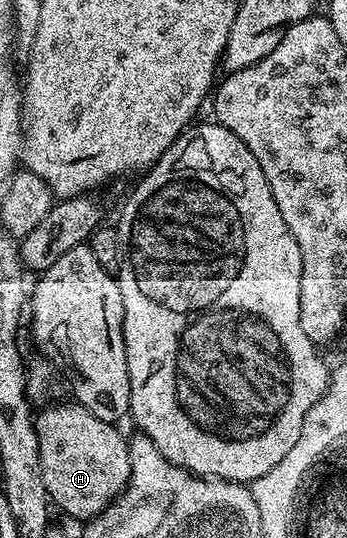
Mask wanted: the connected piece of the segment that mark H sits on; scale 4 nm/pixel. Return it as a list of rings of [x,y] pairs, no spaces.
[[[75,401],[55,403],[45,406],[41,410],[45,411],[35,416],[36,436],[42,461],[42,481],[46,481],[46,493],[49,500],[57,508],[60,506],[64,515],[91,521],[101,515],[115,499],[119,499],[124,486],[128,484],[130,477],[129,440],[126,435],[124,439],[116,423],[107,423],[102,421],[102,417],[94,417],[90,409],[80,406],[79,403]]]

